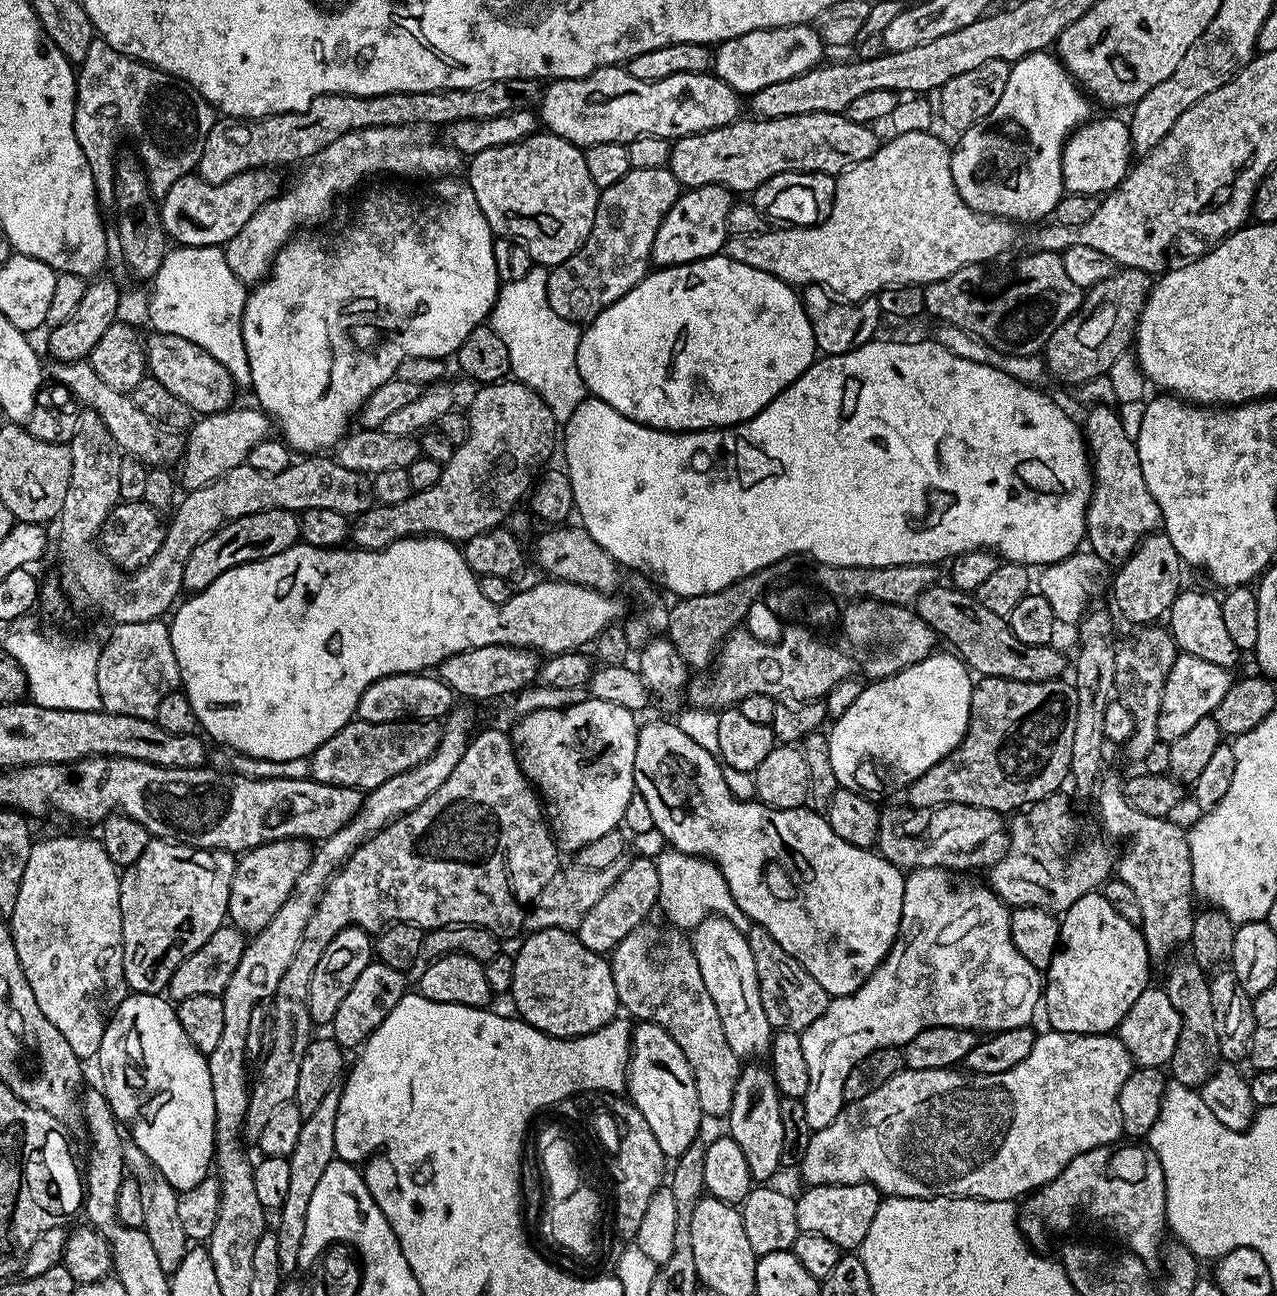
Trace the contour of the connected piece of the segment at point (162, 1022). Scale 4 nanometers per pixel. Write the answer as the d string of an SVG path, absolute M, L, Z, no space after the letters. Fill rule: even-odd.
M129 994L125 1000L116 1007L111 1020L108 1021L106 1030L102 1034L102 1046L100 1047L98 1063L100 1063L100 1080L104 1083L104 1085L102 1085L102 1091L104 1097L110 1102L112 1113L116 1115L121 1125L126 1126L127 1131L128 1128L132 1131L132 1136L130 1136L131 1143L137 1144L142 1150L142 1154L146 1154L146 1158L152 1160L152 1164L156 1167L156 1171L160 1173L160 1176L166 1178L166 1182L170 1182L170 1186L177 1190L193 1188L194 1186L198 1186L201 1180L209 1179L210 1173L214 1168L214 1153L216 1151L214 1086L210 1086L208 1057L205 1053L197 1050L194 1046L194 1042L190 1042L190 1038L186 1038L186 1030L182 1030L182 1022L178 1022L178 1014L176 1013L175 1007L160 994L155 996Z

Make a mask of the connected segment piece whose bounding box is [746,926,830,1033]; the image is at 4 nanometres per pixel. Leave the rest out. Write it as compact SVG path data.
M752 926L747 929L746 935L750 942L750 954L754 954L754 974L758 974L758 994L762 998L762 1010L766 1010L766 1018L771 1022L773 1029L782 1032L805 1032L810 1022L822 1018L830 999L828 992L822 990L814 974L810 974L810 970L802 966L802 962L798 962L793 956L786 954L786 950L782 950L774 934L770 934L764 928Z

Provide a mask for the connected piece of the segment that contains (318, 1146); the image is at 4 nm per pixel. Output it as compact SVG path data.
M334 1087L326 1098L322 1098L320 1105L315 1108L314 1114L305 1117L302 1131L298 1134L298 1143L288 1156L290 1162L289 1191L283 1206L279 1209L280 1222L275 1227L278 1238L278 1259L286 1276L299 1269L298 1254L301 1252L302 1239L306 1228L306 1211L310 1206L311 1195L322 1178L330 1162L336 1158L334 1146L335 1118L338 1118L338 1102L340 1101L340 1088Z

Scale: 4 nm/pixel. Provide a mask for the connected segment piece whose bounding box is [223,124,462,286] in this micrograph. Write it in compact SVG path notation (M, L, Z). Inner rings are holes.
M419 124L404 126L374 126L342 134L338 142L330 142L322 151L299 169L300 177L292 185L285 187L280 195L266 202L234 238L223 245L226 262L230 270L245 286L255 286L267 277L276 263L276 256L285 244L297 235L296 228L303 224L316 224L332 212L336 196L348 192L363 176L376 176L379 172L389 172L396 176L399 172L421 172L427 178L448 178L459 173L462 168L462 153L446 142L432 144L432 136L427 127Z

